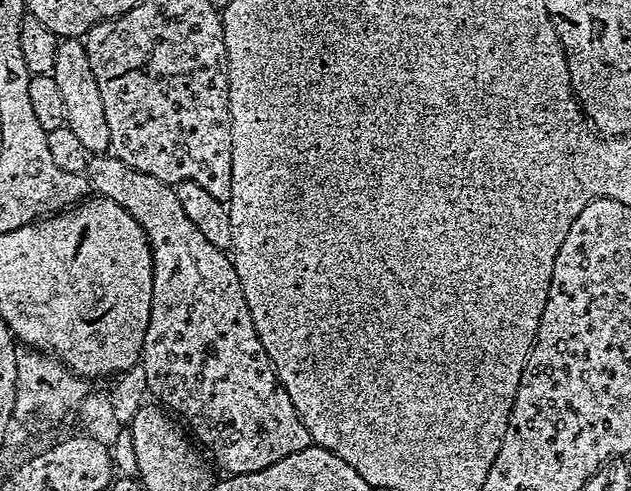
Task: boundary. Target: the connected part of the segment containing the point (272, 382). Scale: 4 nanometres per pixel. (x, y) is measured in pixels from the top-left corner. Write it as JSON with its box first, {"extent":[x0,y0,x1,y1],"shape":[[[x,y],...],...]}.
{"extent":[88,156,312,475],"shape":[[[91,156],[88,180],[97,196],[120,203],[120,207],[144,227],[150,240],[154,260],[152,311],[148,331],[144,331],[140,358],[147,375],[149,396],[184,422],[189,436],[212,461],[214,456],[213,464],[218,464],[226,475],[264,471],[264,467],[272,467],[272,463],[280,463],[280,459],[288,459],[288,455],[308,448],[312,444],[308,427],[304,427],[296,407],[292,407],[292,399],[288,399],[288,391],[284,391],[268,359],[268,351],[264,351],[264,343],[260,343],[260,335],[256,335],[256,323],[252,323],[248,299],[244,299],[244,287],[240,287],[240,275],[236,275],[227,250],[212,247],[212,243],[204,239],[196,223],[192,223],[184,207],[180,207],[174,186],[128,167],[128,163],[118,157]]]}

